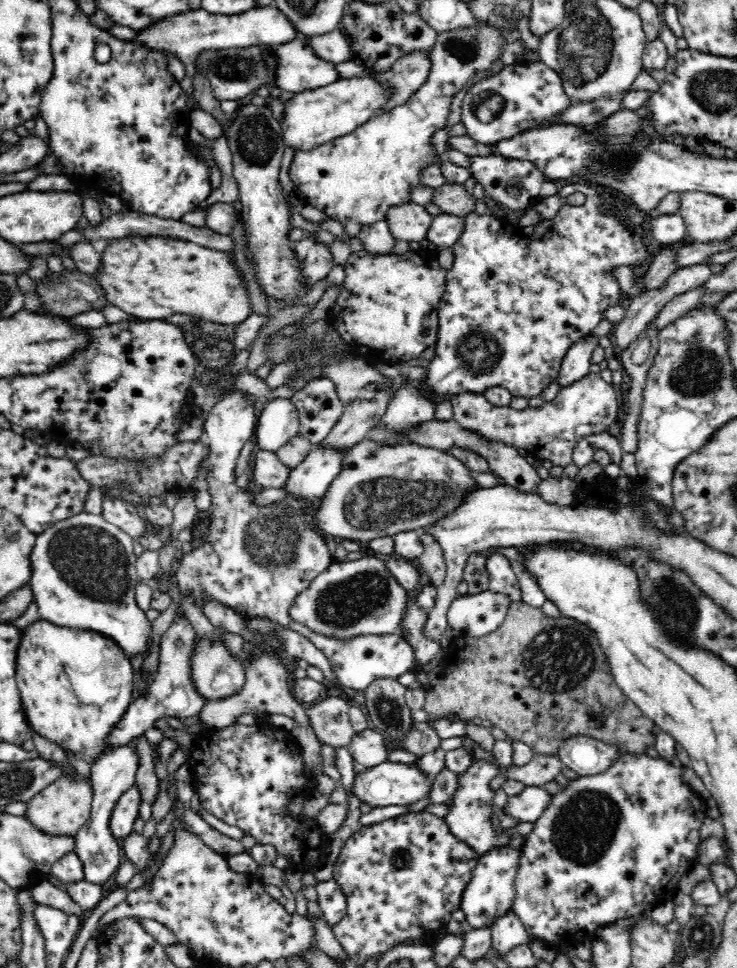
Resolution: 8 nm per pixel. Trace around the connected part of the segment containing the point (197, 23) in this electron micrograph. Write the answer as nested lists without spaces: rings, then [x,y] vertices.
[[[274,5],[262,6],[258,8],[250,8],[242,14],[222,15],[222,14],[209,14],[203,9],[192,10],[189,14],[173,17],[172,19],[162,20],[158,22],[158,25],[154,27],[144,29],[141,31],[141,36],[135,39],[134,42],[154,48],[155,50],[161,50],[166,56],[176,56],[182,62],[185,63],[187,68],[187,78],[182,79],[182,86],[188,91],[188,95],[191,96],[189,99],[189,108],[192,109],[192,76],[194,76],[194,60],[202,50],[220,50],[220,48],[246,48],[246,46],[258,46],[264,45],[265,47],[274,48],[275,46],[282,44],[289,44],[295,42],[298,38],[301,38],[303,33],[290,18],[286,17],[284,12],[281,12]]]

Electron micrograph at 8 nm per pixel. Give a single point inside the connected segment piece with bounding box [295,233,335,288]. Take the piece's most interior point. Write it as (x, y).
(317, 260)

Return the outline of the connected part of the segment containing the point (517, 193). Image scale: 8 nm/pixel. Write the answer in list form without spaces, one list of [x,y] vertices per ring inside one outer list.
[[[493,155],[491,158],[481,156],[470,156],[471,168],[475,180],[477,180],[484,189],[485,194],[492,200],[497,201],[500,208],[506,211],[517,211],[526,205],[532,206],[540,199],[538,192],[540,186],[549,180],[546,173],[542,172],[536,163],[529,160],[509,159],[503,156]]]

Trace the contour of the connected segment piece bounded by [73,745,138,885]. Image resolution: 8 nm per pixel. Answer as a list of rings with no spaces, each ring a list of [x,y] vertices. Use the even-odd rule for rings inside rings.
[[[129,745],[122,748],[114,748],[104,752],[97,759],[89,762],[89,778],[94,789],[91,813],[88,820],[75,832],[75,852],[83,864],[83,880],[90,884],[104,884],[108,882],[114,872],[118,870],[124,860],[122,850],[116,839],[111,835],[109,820],[112,809],[116,806],[118,799],[135,786],[135,774],[138,759],[136,758],[135,747]]]

